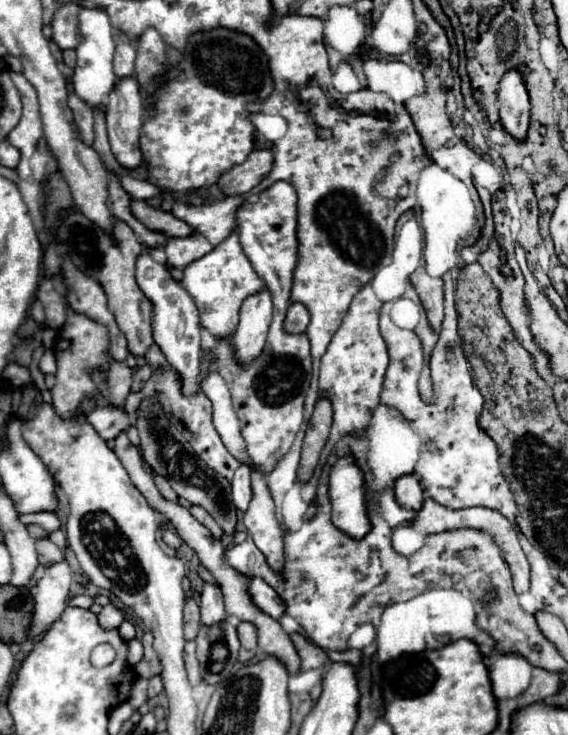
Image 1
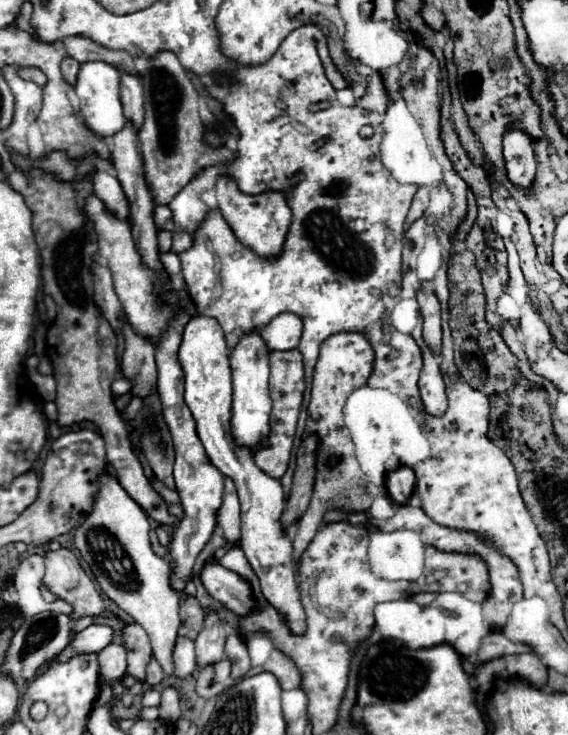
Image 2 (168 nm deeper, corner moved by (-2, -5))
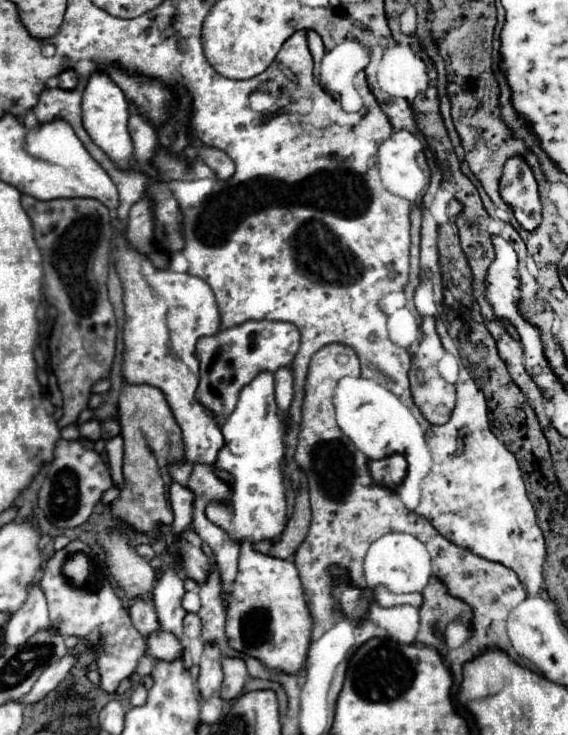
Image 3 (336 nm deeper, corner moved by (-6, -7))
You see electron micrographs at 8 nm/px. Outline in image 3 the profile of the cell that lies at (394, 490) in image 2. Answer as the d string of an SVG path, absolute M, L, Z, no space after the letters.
M390 455L380 461L370 461L368 469L370 469L372 479L378 485L384 485L394 491L396 485L400 485L404 481L406 471L408 471L408 463L402 455Z

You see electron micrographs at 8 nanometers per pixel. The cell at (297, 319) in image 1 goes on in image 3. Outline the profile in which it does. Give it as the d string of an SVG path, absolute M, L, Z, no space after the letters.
M246 321L226 331L218 331L212 337L198 341L200 357L200 385L196 397L208 407L222 425L232 413L238 391L248 385L260 371L276 371L292 363L300 347L300 331L286 321Z

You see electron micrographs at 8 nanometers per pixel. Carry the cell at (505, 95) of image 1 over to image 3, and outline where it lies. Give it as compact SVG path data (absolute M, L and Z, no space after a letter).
M510 157L504 163L504 175L500 179L500 195L512 207L518 223L532 231L540 223L540 195L532 167L524 157Z

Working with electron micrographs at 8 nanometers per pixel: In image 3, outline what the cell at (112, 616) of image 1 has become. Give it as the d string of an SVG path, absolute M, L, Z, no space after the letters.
M66 653L64 657L60 657L60 661L54 661L52 665L48 665L48 669L44 669L44 673L40 675L40 679L34 683L32 691L20 699L20 703L36 703L42 697L46 697L46 693L54 691L64 677L70 673L70 669L76 665L78 657L74 653Z

